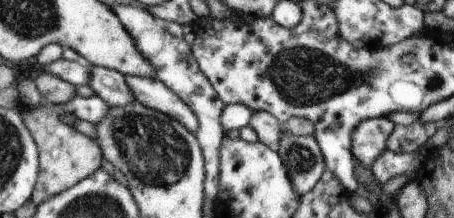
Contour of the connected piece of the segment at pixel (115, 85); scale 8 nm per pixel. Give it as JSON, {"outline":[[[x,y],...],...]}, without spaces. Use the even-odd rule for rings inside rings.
{"outline":[[[103,66],[91,67],[91,86],[94,94],[103,99],[110,107],[125,106],[135,99],[125,84],[125,77],[115,69]]]}

